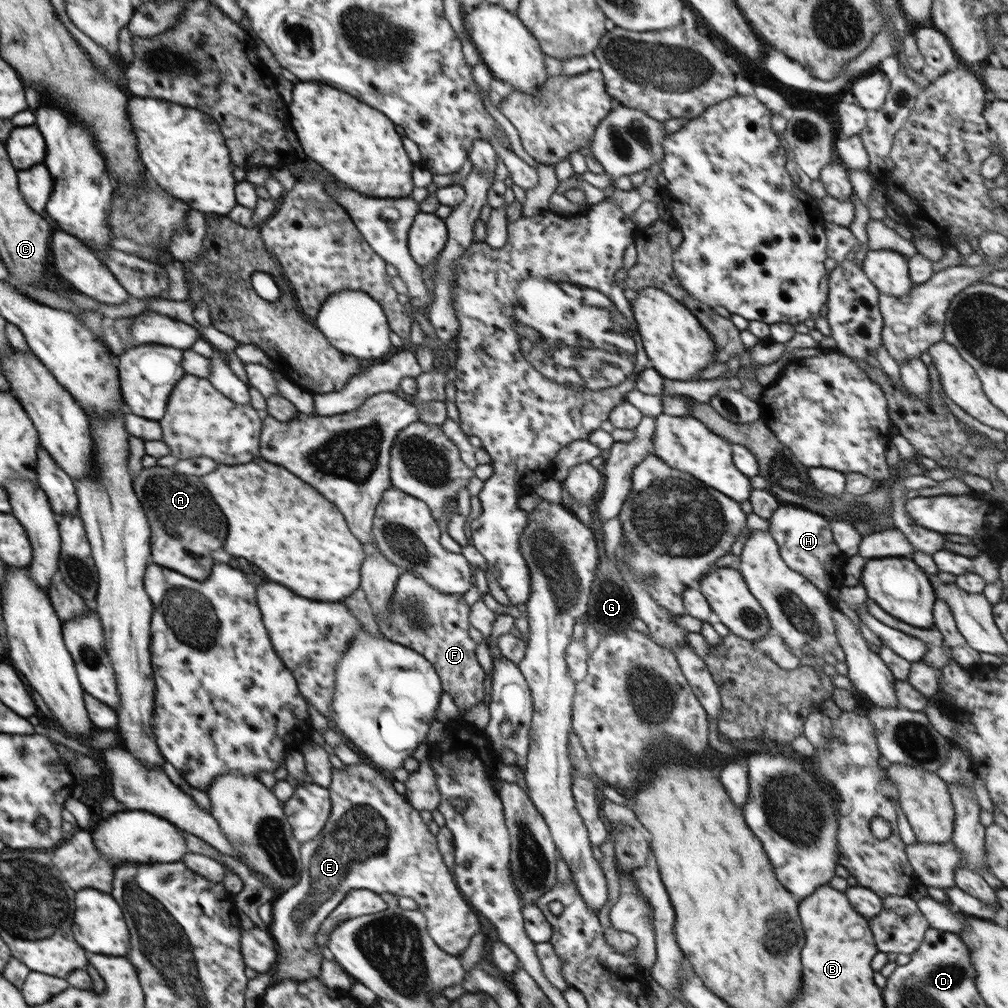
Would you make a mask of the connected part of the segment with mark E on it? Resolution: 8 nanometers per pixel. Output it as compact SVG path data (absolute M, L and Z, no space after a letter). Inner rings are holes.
M370 764L346 766L346 769L333 767L332 782L327 788L331 798L331 813L326 826L318 838L312 840L311 845L302 844L300 847L304 868L300 880L292 888L288 888L288 891L277 895L272 902L272 922L268 924L268 932L275 940L282 958L271 976L270 985L285 978L304 982L319 976L325 959L316 948L316 934L350 890L365 889L378 895L389 893L412 898L426 918L430 938L441 950L452 956L459 956L465 951L471 942L470 938L481 931L476 912L460 894L450 875L450 869L442 861L436 835L429 832L428 825L405 795L394 790L393 780Z

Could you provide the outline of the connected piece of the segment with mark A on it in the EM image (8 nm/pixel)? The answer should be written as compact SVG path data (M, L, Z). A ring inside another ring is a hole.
M159 465L152 468L144 468L140 472L140 476L133 480L133 491L140 499L140 504L144 509L148 522L151 528L151 558L152 562L159 564L160 566L170 568L191 578L198 582L204 582L208 576L210 576L210 570L212 570L212 556L208 552L190 552L188 548L184 548L184 538L182 538L182 532L186 532L184 536L192 536L190 532L198 532L196 536L200 536L202 532L206 532L208 536L214 538L214 550L220 550L224 546L224 540L226 540L226 532L228 532L228 524L226 524L226 518L224 514L220 512L220 508L212 502L212 496L210 496L209 490L206 490L204 484L198 480L198 477L193 475L184 475L174 472L176 468L162 468ZM192 524L198 526L198 530L192 528Z

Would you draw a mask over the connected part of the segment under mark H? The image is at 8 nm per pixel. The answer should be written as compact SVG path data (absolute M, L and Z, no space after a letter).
M780 503L769 518L769 533L780 550L782 560L794 571L806 577L825 594L837 591L843 585L843 566L848 560L833 540L830 520L804 508Z

